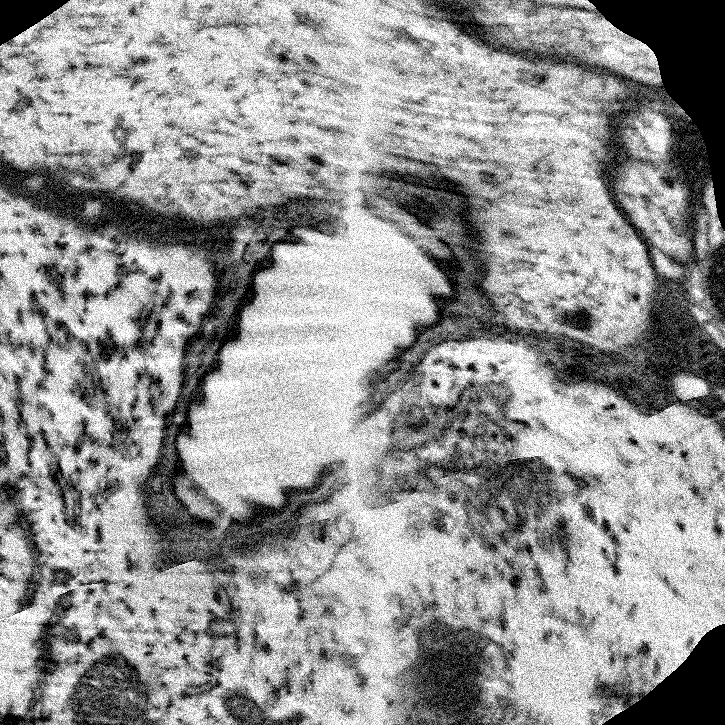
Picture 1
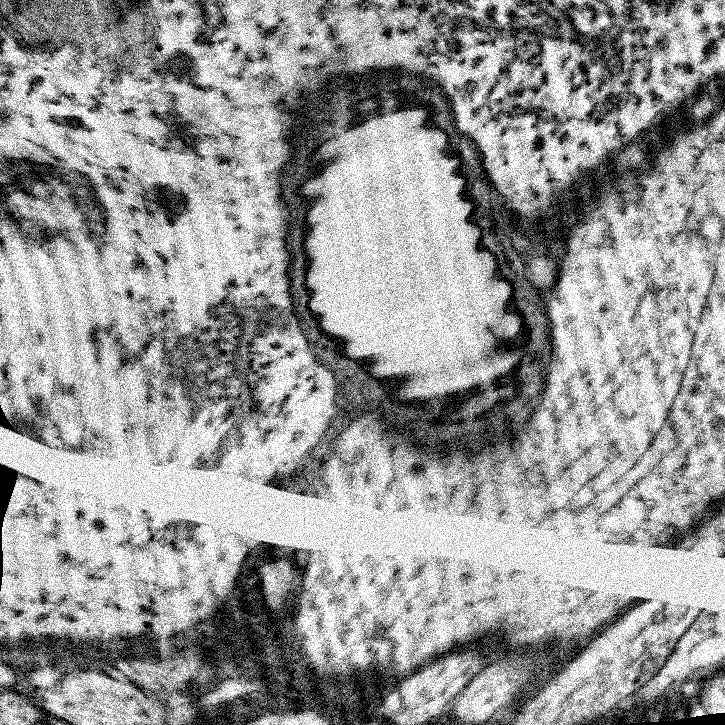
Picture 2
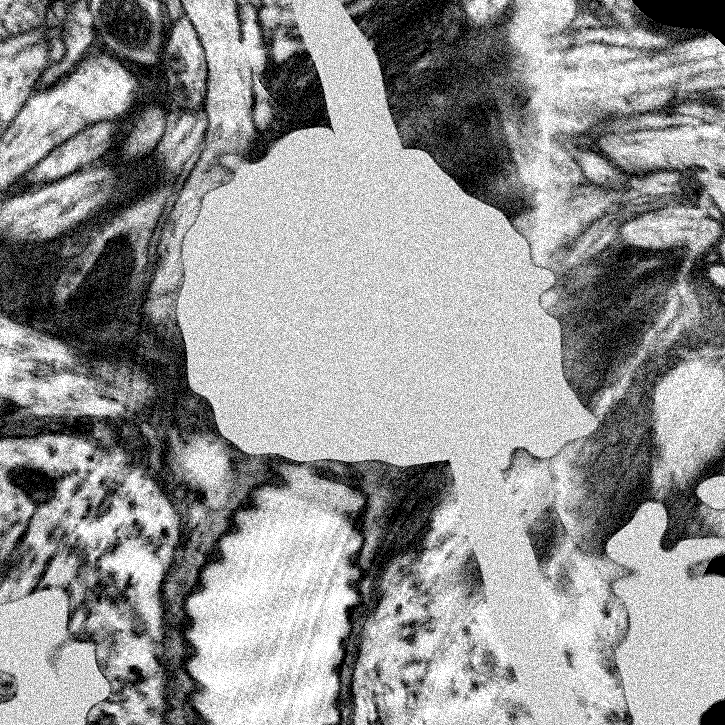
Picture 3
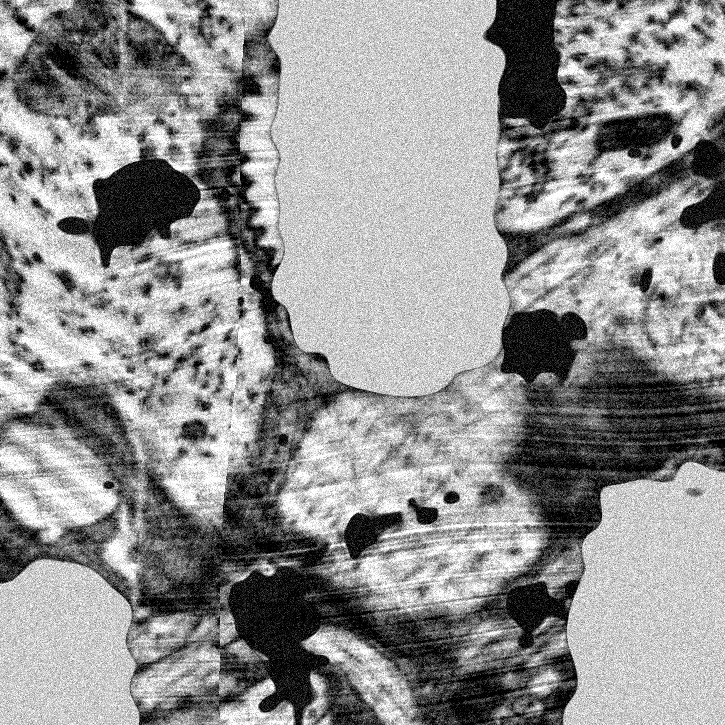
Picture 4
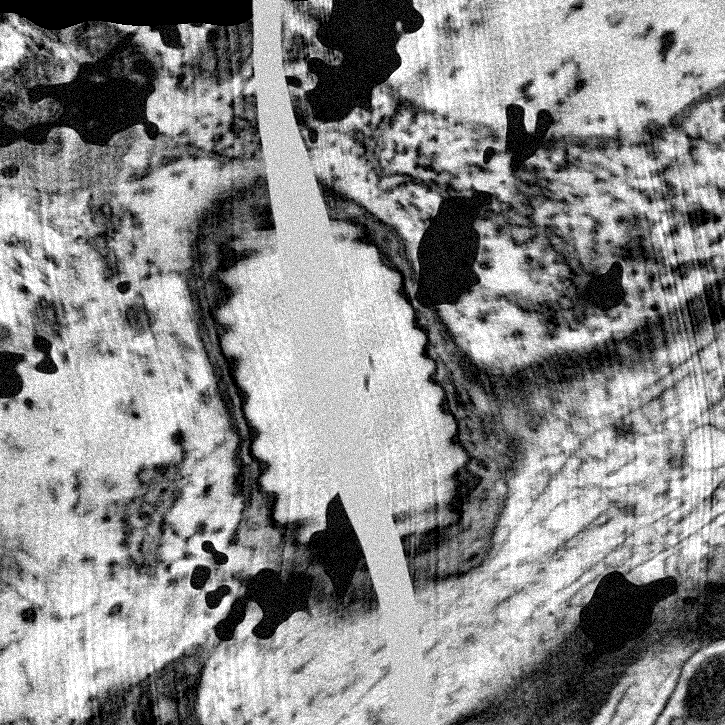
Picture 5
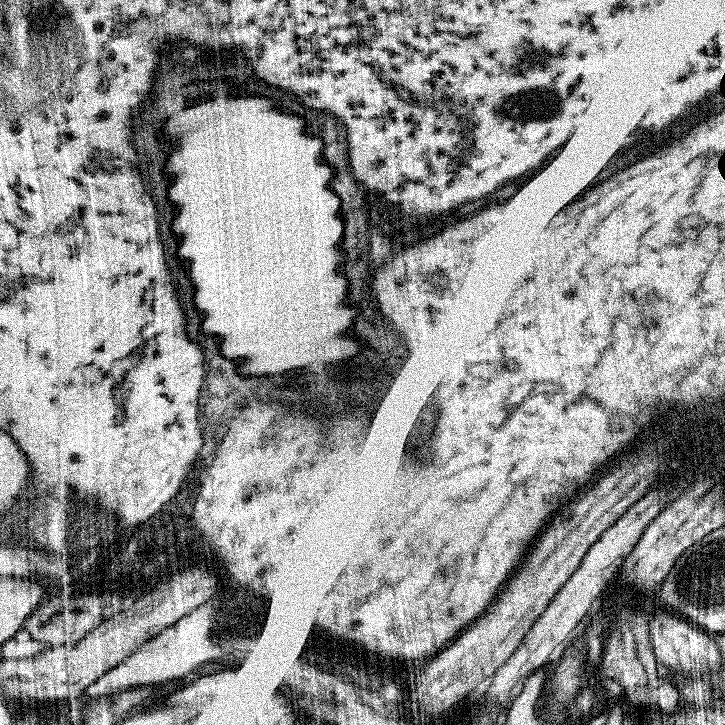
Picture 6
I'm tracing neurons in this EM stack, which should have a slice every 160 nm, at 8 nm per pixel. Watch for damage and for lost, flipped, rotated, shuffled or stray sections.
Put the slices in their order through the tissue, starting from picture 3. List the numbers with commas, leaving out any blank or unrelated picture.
3, 4, 6, 5, 2, 1

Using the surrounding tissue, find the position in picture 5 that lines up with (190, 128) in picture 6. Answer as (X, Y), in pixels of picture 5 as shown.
(228, 228)

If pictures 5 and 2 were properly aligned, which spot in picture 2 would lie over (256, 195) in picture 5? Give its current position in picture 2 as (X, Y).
(324, 51)

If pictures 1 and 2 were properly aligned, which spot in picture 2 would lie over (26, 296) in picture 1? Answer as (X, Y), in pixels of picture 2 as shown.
(612, 82)

